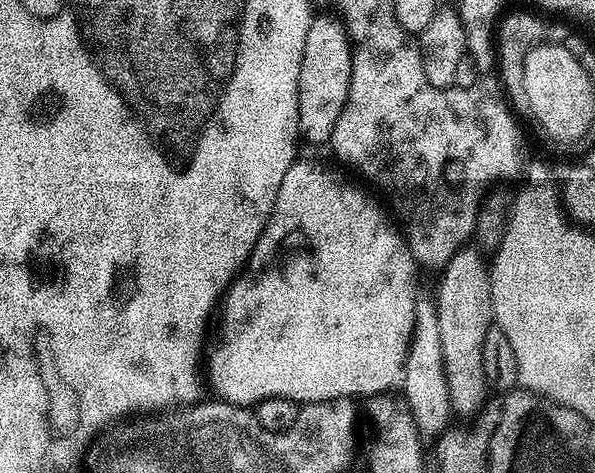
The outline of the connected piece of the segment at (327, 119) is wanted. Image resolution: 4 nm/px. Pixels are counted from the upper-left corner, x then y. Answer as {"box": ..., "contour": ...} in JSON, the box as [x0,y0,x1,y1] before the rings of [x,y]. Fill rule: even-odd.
{"box":[298,16,352,146],"contour":[[[313,16],[302,47],[302,67],[298,71],[298,123],[301,138],[312,145],[327,146],[334,135],[338,115],[348,102],[352,74],[352,47],[348,31],[335,16]]]}

